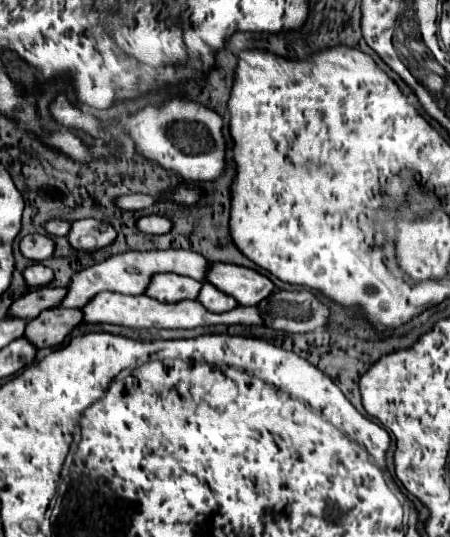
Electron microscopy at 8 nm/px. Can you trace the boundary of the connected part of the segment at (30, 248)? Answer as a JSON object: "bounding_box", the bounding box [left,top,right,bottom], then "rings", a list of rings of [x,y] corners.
{"bounding_box":[20,234,54,262],"rings":[[[30,234],[20,240],[20,252],[34,262],[42,262],[54,254],[54,242],[42,234]]]}

